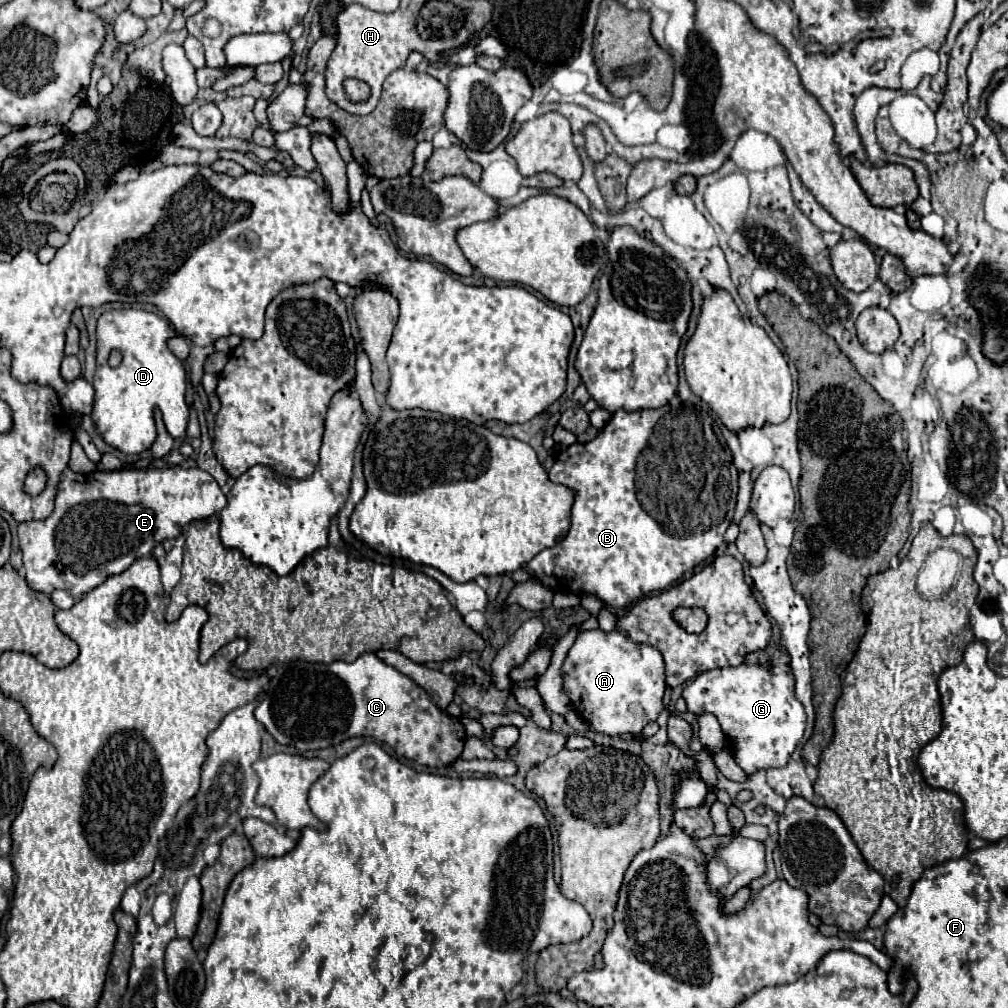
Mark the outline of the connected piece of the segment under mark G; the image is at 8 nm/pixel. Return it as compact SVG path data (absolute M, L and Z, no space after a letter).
M781 654L777 660L773 660L773 668L767 670L765 666L737 666L737 668L717 668L699 674L695 680L687 682L683 690L683 698L687 700L687 710L691 714L713 714L717 716L731 748L737 764L743 768L743 772L751 774L757 770L767 770L771 766L785 766L791 758L797 742L803 738L805 730L805 710L793 696L793 676L787 668L789 656Z

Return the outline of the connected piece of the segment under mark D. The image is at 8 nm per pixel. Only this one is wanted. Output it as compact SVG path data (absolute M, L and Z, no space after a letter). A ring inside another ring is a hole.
M111 310L105 312L99 322L97 322L97 394L95 394L95 404L91 412L91 420L95 428L99 430L99 436L113 448L125 452L125 454L139 454L141 450L151 448L157 432L155 432L155 418L153 410L159 408L163 412L163 422L167 426L167 432L173 438L183 440L185 430L187 430L187 420L189 420L189 410L185 402L185 388L187 388L187 374L181 364L181 360L167 348L167 338L169 334L175 334L171 326L167 324L165 318L145 312L145 310ZM111 350L121 350L123 362L119 368L111 368L107 364L109 352Z

